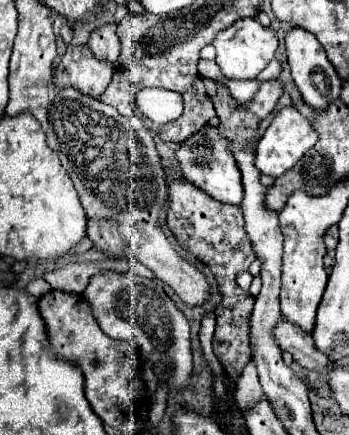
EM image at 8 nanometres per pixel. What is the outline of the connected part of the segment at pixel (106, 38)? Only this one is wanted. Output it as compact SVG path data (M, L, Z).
M106 24L92 32L88 46L98 60L110 62L112 66L118 62L120 56L120 40L116 34L116 24Z

